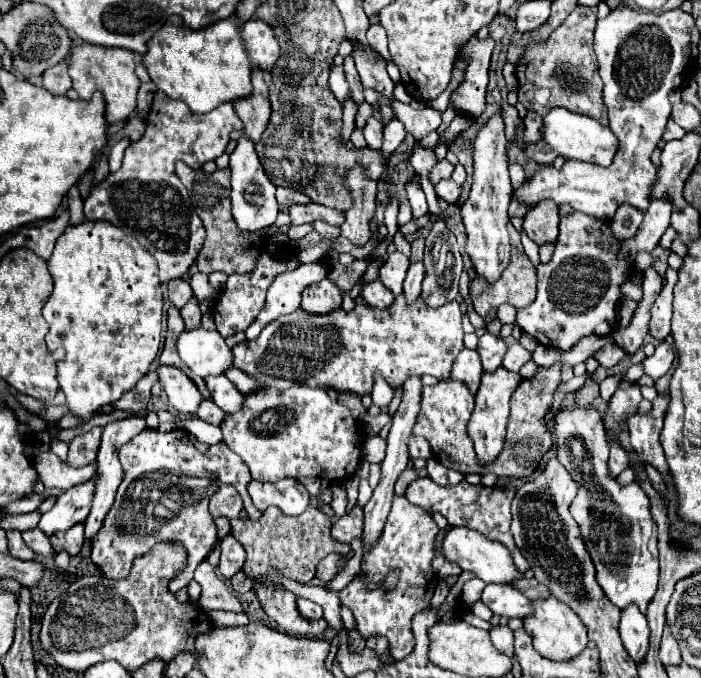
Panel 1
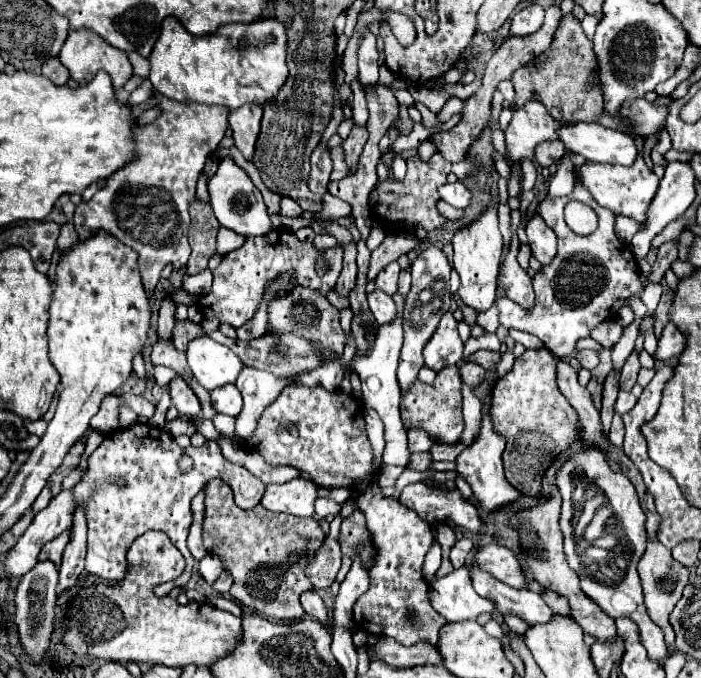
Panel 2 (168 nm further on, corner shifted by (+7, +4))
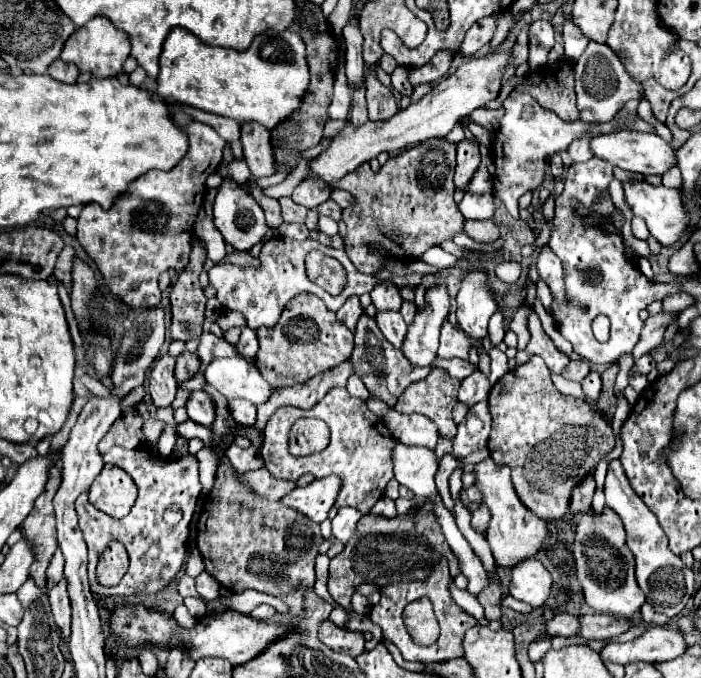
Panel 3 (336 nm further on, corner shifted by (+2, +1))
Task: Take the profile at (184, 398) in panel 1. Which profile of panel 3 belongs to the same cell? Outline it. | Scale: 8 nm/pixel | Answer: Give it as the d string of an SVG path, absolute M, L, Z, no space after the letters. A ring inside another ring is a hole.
M192 391L186 401L188 417L200 425L212 425L214 421L214 401L204 391Z

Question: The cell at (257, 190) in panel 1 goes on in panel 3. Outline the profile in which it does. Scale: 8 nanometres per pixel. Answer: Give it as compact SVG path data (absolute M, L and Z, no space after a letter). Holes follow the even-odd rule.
M222 163L218 173L222 175L222 183L218 187L216 199L214 199L214 223L220 229L222 237L226 243L230 243L232 247L236 247L238 251L248 251L252 245L260 243L262 237L266 235L266 231L270 227L266 227L266 217L264 211L260 207L260 203L246 191L244 185L236 183L230 173L228 173L228 165Z

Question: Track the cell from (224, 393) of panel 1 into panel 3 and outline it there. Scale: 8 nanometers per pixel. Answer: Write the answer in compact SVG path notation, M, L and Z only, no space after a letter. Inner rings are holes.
M244 399L230 401L230 415L236 423L242 423L244 427L252 427L256 421L256 407L252 403L246 403Z

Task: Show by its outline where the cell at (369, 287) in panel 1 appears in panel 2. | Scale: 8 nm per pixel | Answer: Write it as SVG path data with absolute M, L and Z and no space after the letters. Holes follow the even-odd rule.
M375 290L367 298L369 298L369 308L371 308L371 312L373 312L379 326L389 324L389 322L393 322L397 318L397 306L395 306L395 302L393 302L393 298L389 294Z

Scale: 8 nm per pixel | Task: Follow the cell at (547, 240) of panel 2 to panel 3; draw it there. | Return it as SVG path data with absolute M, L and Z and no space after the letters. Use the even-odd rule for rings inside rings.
M544 245L540 249L538 261L536 261L538 273L540 277L548 283L548 287L552 289L552 295L558 303L562 303L566 299L566 291L564 291L564 279L562 279L562 261L558 259L558 255L554 255L550 251L550 245Z

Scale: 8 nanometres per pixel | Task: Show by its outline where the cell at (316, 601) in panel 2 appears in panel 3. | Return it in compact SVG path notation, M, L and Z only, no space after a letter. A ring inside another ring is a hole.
M330 619L322 621L318 637L324 645L338 653L346 653L350 657L358 657L364 651L364 633L362 631L348 631L346 627L334 625Z

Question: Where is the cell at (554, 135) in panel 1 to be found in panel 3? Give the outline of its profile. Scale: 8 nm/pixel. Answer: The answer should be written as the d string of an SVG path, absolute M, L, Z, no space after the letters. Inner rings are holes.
M616 131L616 133L606 133L606 135L596 135L590 141L590 151L598 159L604 159L620 169L642 173L642 175L664 175L672 165L676 165L676 155L672 147L664 139L660 139L656 133Z

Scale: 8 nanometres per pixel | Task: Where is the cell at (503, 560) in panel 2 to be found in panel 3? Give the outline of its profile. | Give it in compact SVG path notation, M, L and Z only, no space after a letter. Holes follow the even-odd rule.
M524 559L512 569L510 595L530 607L542 607L550 595L550 573L538 559Z

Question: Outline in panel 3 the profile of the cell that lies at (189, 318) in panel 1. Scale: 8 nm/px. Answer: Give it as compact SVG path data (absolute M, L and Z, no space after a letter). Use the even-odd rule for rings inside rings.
M184 351L182 355L178 355L178 361L176 361L176 381L178 385L184 381L184 379L190 379L198 373L200 369L200 359L198 359L198 353L190 353L190 351Z

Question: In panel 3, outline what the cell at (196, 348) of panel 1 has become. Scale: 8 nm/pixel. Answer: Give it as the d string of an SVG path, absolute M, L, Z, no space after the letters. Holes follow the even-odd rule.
M244 357L214 359L206 367L204 377L226 399L248 399L254 405L262 405L270 397L270 385L264 381L258 367Z

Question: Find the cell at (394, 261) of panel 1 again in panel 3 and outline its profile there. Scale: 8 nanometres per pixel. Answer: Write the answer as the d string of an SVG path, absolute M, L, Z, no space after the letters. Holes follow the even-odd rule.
M380 281L370 295L372 295L372 303L376 305L378 311L400 309L400 305L402 305L402 297L398 295L398 285L394 285L392 281Z

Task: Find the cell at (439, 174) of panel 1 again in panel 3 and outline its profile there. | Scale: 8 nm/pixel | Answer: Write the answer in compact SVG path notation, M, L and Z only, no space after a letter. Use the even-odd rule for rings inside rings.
M428 139L390 158L378 173L370 169L370 163L362 163L362 167L350 171L346 179L334 183L334 189L346 189L356 199L352 207L344 209L342 219L348 227L346 253L360 273L376 273L388 257L404 261L420 259L426 249L462 231L464 217L452 197L454 167L456 145L444 139ZM370 245L380 245L380 253L370 253Z

